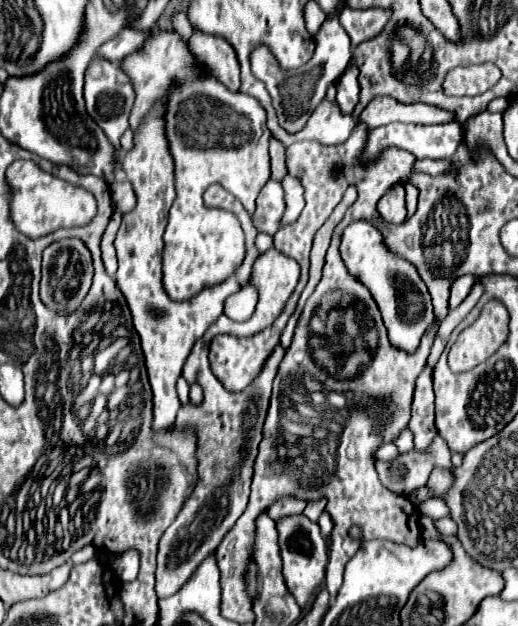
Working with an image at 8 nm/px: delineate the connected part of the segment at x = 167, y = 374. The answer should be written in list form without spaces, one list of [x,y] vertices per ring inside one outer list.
[[[157,106],[141,124],[141,128],[135,132],[135,148],[127,152],[125,160],[123,160],[123,170],[127,174],[127,178],[131,180],[135,192],[137,192],[137,208],[129,214],[123,214],[123,222],[121,228],[117,232],[115,238],[115,250],[117,250],[117,260],[119,260],[119,268],[117,268],[116,282],[121,288],[121,292],[127,298],[129,310],[133,314],[133,324],[135,330],[141,338],[141,348],[143,348],[143,356],[145,356],[145,366],[147,366],[147,376],[151,382],[151,390],[153,390],[153,424],[151,428],[155,432],[159,430],[169,430],[175,424],[175,416],[177,410],[181,408],[179,398],[177,398],[177,378],[181,376],[181,368],[183,362],[189,354],[189,350],[193,348],[195,340],[201,338],[205,334],[205,330],[223,314],[223,302],[227,296],[231,296],[233,292],[237,292],[239,288],[247,286],[251,282],[251,274],[253,274],[253,264],[259,256],[259,250],[255,248],[255,236],[257,230],[253,228],[253,222],[249,218],[249,214],[245,212],[243,204],[225,188],[221,188],[219,184],[211,185],[204,193],[203,200],[207,206],[213,208],[225,208],[225,210],[233,210],[235,216],[239,218],[245,238],[247,238],[247,248],[249,248],[249,256],[245,256],[245,264],[241,264],[241,268],[237,270],[237,274],[233,274],[225,284],[219,284],[217,288],[209,288],[205,292],[199,292],[197,296],[193,296],[193,300],[185,300],[185,302],[173,302],[169,300],[169,296],[165,296],[165,290],[161,288],[161,254],[163,254],[163,232],[165,232],[165,220],[169,214],[169,208],[175,200],[175,192],[173,192],[173,156],[169,154],[169,144],[165,140],[165,128],[163,128],[163,120],[159,118],[163,116],[163,106]]]

